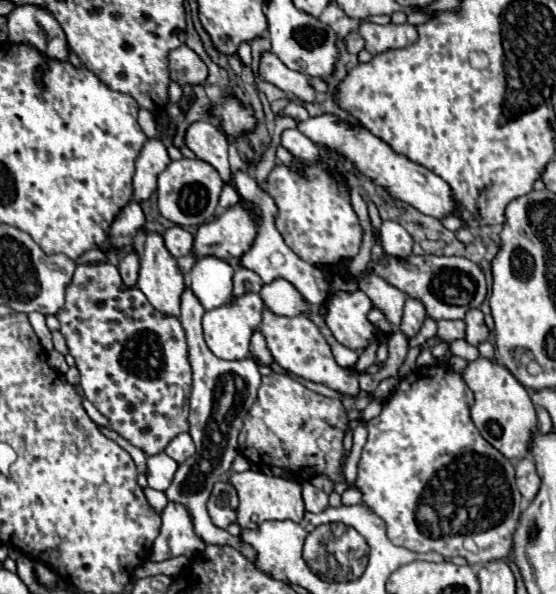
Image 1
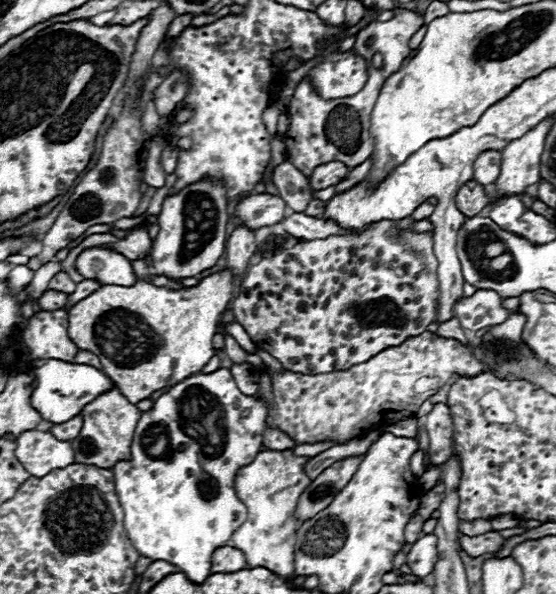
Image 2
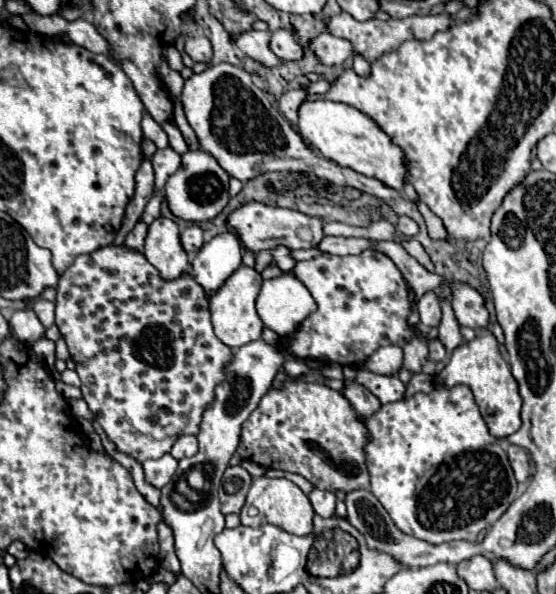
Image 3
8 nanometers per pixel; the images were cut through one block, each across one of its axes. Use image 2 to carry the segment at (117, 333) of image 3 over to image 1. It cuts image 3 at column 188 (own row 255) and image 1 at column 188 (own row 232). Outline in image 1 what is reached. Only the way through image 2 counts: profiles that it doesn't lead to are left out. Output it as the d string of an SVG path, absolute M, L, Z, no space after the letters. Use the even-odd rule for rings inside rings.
M110 262L78 264L66 288L66 302L56 312L68 354L76 360L84 396L106 416L110 428L140 448L146 456L162 452L170 440L188 432L188 398L192 392L192 370L188 362L186 330L180 318L162 314L146 300L138 286L124 286L118 268Z

